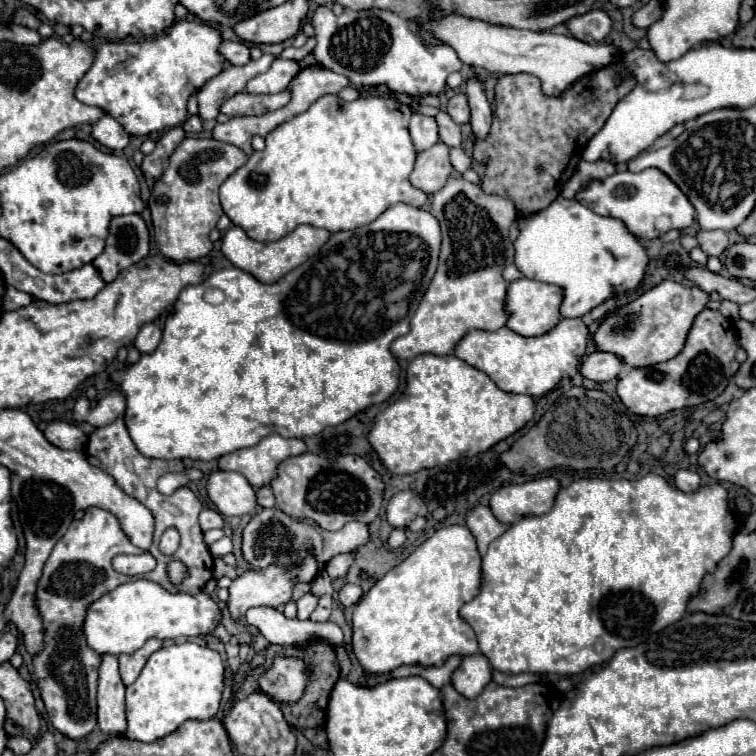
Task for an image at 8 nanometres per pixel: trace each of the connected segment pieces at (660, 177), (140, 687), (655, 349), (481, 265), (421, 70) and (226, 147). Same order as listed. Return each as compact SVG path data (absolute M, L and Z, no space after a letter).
M648 168L638 174L626 170L616 172L604 180L592 180L592 184L576 194L576 200L600 216L622 220L628 232L632 232L640 240L654 240L660 234L666 234L670 228L684 230L696 218L688 198L666 174L656 168Z
M196 642L170 644L156 650L142 674L126 688L126 734L130 740L156 742L172 734L186 720L210 720L220 708L224 690L224 662L218 652Z
M662 280L626 306L608 312L592 334L592 342L596 350L620 356L620 360L632 368L646 368L672 360L682 350L696 314L706 308L708 300L710 296L696 286L688 288L674 280Z
M452 174L446 182L446 186L432 194L432 214L438 218L442 226L442 252L438 270L422 296L412 320L410 320L410 332L406 336L396 338L390 344L390 352L396 358L412 360L418 354L436 354L446 356L452 354L456 344L470 332L470 330L498 330L506 324L506 312L504 312L504 296L506 296L506 282L502 278L502 270L514 262L514 246L508 236L508 228L512 222L516 222L516 206L512 200L504 200L496 194L484 194L482 188L466 182L460 174Z
M318 6L312 16L312 26L316 32L316 48L312 54L318 64L336 74L348 76L356 88L386 86L394 94L422 98L428 94L440 94L446 88L448 74L462 68L452 46L442 44L442 52L432 52L422 42L414 22L388 10L346 8L336 16L328 6Z
M184 138L176 146L168 160L168 168L154 182L148 202L152 210L154 244L168 260L198 260L212 250L208 234L224 214L218 200L218 188L232 172L236 172L236 168L246 164L246 160L248 156L240 152L240 148L212 138Z

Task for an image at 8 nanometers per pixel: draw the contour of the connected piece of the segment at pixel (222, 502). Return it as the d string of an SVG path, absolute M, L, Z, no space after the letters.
M210 472L206 492L224 516L244 516L256 510L256 492L238 472Z

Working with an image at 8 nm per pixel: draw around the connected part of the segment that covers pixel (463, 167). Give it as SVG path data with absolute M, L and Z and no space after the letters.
M452 148L450 150L450 160L452 160L452 166L454 166L454 170L456 172L466 172L468 168L470 168L470 158L464 154L464 150L462 148Z

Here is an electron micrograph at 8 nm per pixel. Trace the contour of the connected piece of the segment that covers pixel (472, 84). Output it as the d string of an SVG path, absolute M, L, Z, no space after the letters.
M470 78L468 86L466 86L466 96L470 102L470 110L472 110L472 120L470 120L472 130L474 130L476 138L484 140L488 136L490 124L492 124L492 106L486 100L482 82L478 82L476 78Z

